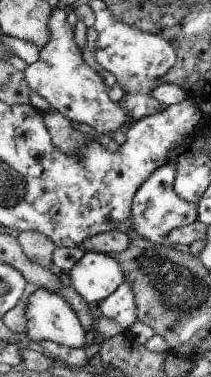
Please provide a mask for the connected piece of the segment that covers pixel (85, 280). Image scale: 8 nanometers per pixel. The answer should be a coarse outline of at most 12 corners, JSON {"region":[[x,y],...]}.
{"region":[[86,251],[69,274],[87,303],[106,300],[125,278],[119,260]]}

